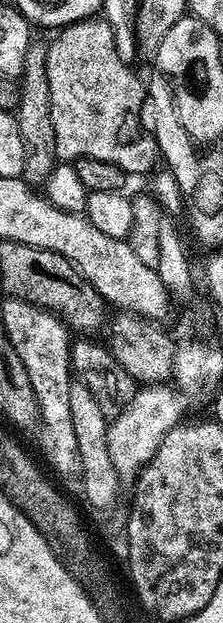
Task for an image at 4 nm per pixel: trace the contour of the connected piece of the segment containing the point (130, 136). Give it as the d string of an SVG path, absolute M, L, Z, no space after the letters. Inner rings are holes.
M89 19L86 21L76 21L73 25L65 25L59 30L60 33L52 41L52 46L48 49L48 102L52 105L52 126L56 136L56 151L64 159L87 159L90 161L106 161L111 165L117 165L129 175L135 173L148 173L156 165L156 148L158 142L153 137L151 128L140 122L140 116L146 113L146 85L140 77L124 62L124 57L120 54L120 49L116 46L116 33L101 19Z

